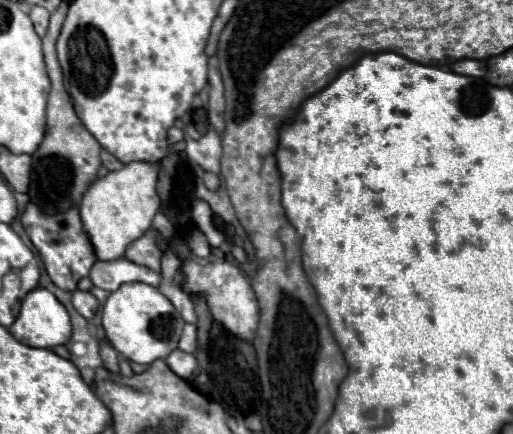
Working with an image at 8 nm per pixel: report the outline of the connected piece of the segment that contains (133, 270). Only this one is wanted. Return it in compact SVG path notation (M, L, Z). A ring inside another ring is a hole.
M127 258L113 260L113 262L95 262L91 268L89 278L97 288L115 292L121 284L125 282L145 282L149 286L159 286L161 284L161 274L153 272L151 268L133 264Z

